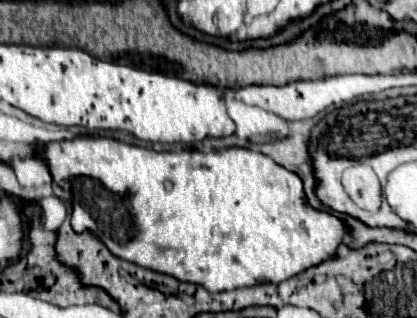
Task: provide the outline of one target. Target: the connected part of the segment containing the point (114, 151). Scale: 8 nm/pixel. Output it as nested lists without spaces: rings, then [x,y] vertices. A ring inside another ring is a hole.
[[[97,136],[47,142],[43,156],[49,162],[53,180],[71,180],[71,224],[75,232],[93,230],[117,258],[133,260],[133,264],[153,268],[181,282],[199,284],[209,292],[289,280],[333,258],[349,234],[349,226],[341,218],[307,202],[303,180],[295,172],[279,166],[261,152],[245,148],[225,148],[207,154],[199,150],[155,152]],[[113,208],[123,208],[123,212],[129,208],[133,228],[137,228],[137,240],[117,244],[117,240],[109,236],[109,212],[113,212]]]

